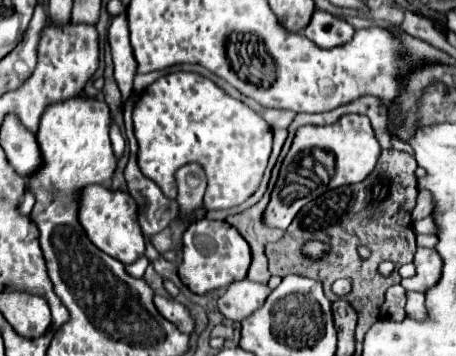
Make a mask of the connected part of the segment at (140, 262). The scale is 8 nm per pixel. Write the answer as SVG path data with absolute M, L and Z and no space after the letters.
M140 256L134 264L130 264L130 266L126 266L126 270L128 270L128 274L132 274L132 276L136 276L136 278L140 278L142 274L144 274L144 270L148 268L148 258L146 256Z

